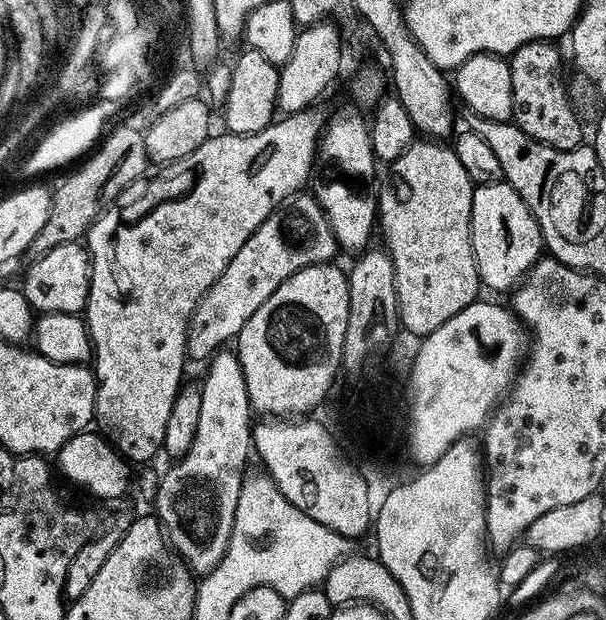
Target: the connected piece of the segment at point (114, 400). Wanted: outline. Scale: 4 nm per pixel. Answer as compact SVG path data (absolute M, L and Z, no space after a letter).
M310 107L282 116L258 133L221 131L218 137L206 137L191 155L158 168L157 177L149 175L131 183L89 228L89 294L83 318L92 341L91 365L97 379L94 422L98 432L132 464L149 460L164 446L167 419L183 386L185 332L199 299L223 275L239 247L274 209L286 204L285 196L306 188L323 132L323 120L315 110Z

